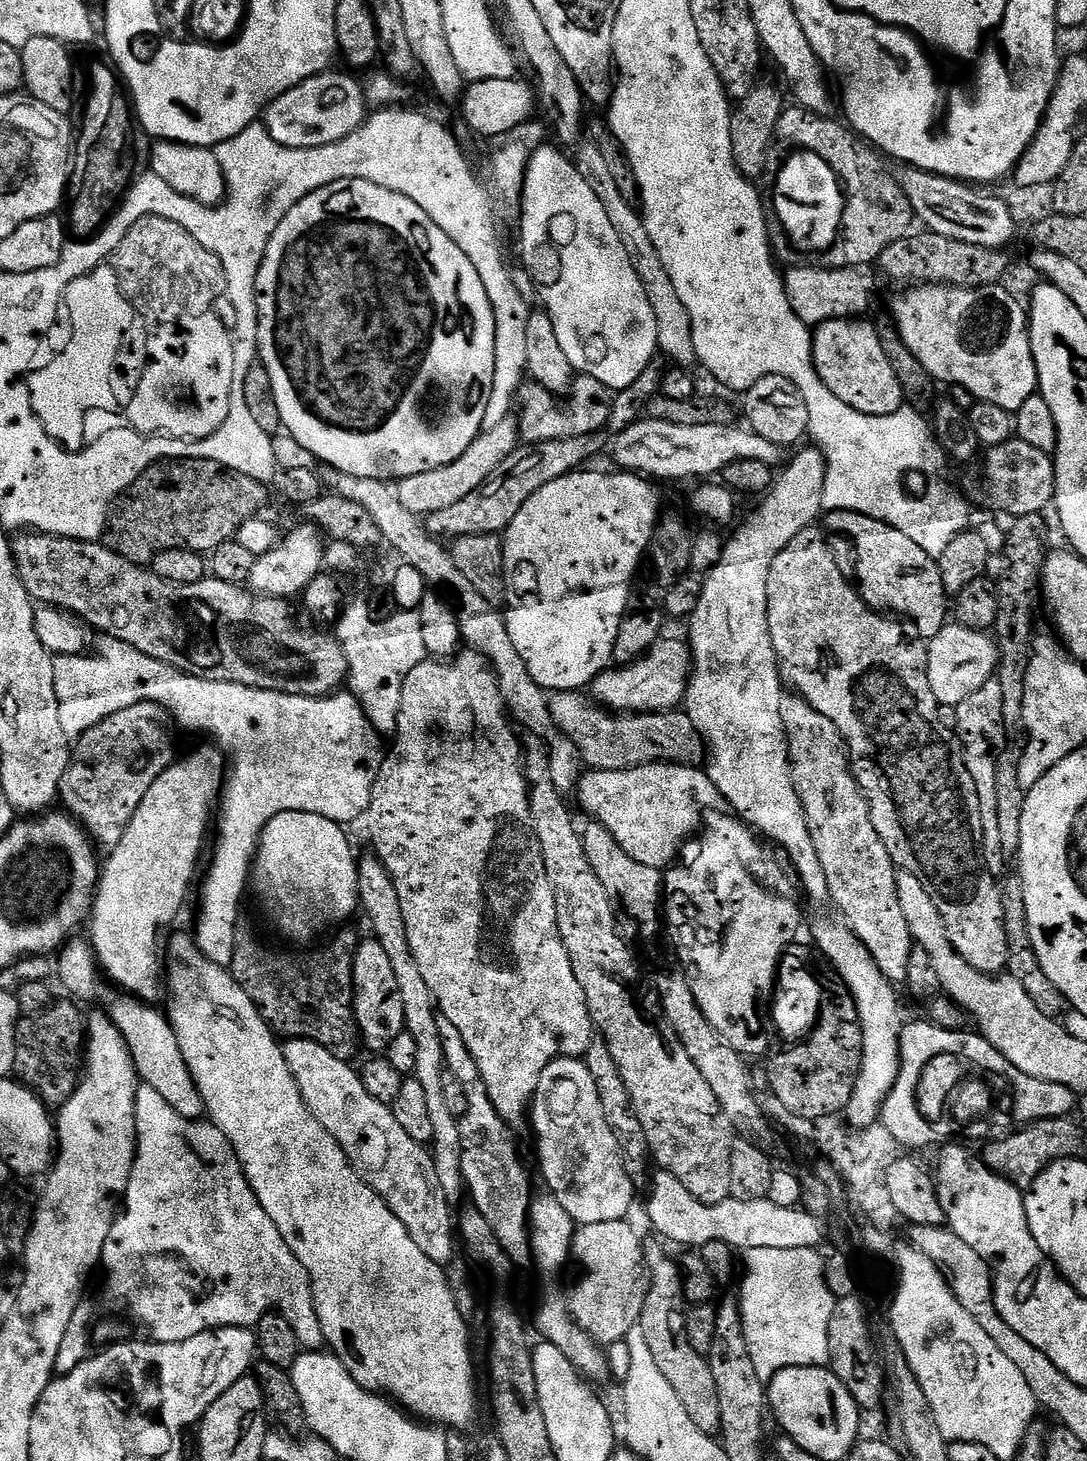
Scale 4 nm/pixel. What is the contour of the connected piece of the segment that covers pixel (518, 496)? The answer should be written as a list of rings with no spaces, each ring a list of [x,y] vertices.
[[[595,435],[580,437],[564,437],[561,440],[546,440],[540,443],[525,443],[507,453],[499,466],[489,474],[486,482],[478,486],[466,498],[454,502],[454,506],[446,506],[446,510],[438,510],[426,516],[426,527],[431,536],[437,538],[455,538],[472,536],[474,533],[487,532],[500,534],[505,531],[518,510],[542,486],[549,484],[560,476],[577,471],[596,452]]]

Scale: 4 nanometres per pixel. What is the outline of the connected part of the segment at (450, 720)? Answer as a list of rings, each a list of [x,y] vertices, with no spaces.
[[[457,651],[451,658],[425,658],[405,678],[396,729],[391,737],[392,749],[389,752],[387,749],[380,761],[366,821],[368,836],[376,847],[373,848],[374,855],[386,866],[394,882],[394,890],[398,890],[398,902],[402,902],[402,918],[406,922],[406,938],[410,942],[414,962],[418,962],[418,970],[422,970],[422,978],[426,978],[426,986],[430,986],[432,996],[436,999],[439,1015],[454,1022],[458,1034],[462,1034],[462,1042],[466,1042],[466,1050],[474,1054],[474,1062],[478,1062],[478,1070],[482,1070],[482,1078],[486,1082],[490,1102],[494,1102],[494,1110],[498,1110],[498,1114],[509,1126],[517,1126],[523,1120],[525,1123],[529,1115],[532,1095],[536,1093],[542,1070],[559,1056],[583,1057],[594,1039],[594,1025],[586,1006],[586,994],[582,994],[582,986],[578,986],[578,978],[574,978],[574,966],[570,966],[566,946],[562,946],[562,938],[558,934],[554,890],[550,886],[550,878],[546,878],[546,862],[542,862],[542,850],[538,846],[530,818],[528,777],[522,763],[521,741],[518,736],[516,740],[512,733],[513,725],[504,707],[504,699],[491,664],[481,652],[465,651]]]

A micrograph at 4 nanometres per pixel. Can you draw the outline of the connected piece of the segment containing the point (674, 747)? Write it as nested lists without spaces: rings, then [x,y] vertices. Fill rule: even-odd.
[[[580,690],[554,692],[547,697],[547,701],[552,723],[578,748],[589,769],[626,770],[661,762],[696,766],[705,759],[704,741],[683,711],[617,714]]]

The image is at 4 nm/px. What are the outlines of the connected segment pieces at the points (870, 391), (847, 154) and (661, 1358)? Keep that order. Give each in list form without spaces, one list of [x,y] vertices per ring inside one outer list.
[[[835,317],[817,325],[813,333],[813,364],[827,389],[851,409],[871,416],[896,413],[903,407],[904,392],[882,350],[875,325],[863,320]]]
[[[788,106],[778,118],[774,136],[784,144],[793,144],[793,149],[818,154],[818,158],[822,158],[836,171],[843,189],[844,213],[838,239],[826,252],[826,264],[829,268],[860,270],[863,264],[875,265],[886,246],[906,235],[913,227],[914,213],[899,179],[888,173],[884,165],[885,157],[847,123],[839,124],[832,119],[831,115],[817,116],[805,108]]]
[[[651,1239],[643,1241],[646,1291],[638,1327],[642,1334],[646,1334],[646,1343],[650,1346],[658,1370],[662,1370],[666,1382],[670,1382],[670,1387],[678,1394],[682,1406],[686,1406],[686,1414],[694,1418],[694,1426],[709,1434],[719,1433],[718,1386],[714,1386],[714,1374],[710,1374],[706,1357],[698,1354],[698,1350],[690,1346],[690,1338],[686,1338],[686,1301],[681,1265],[677,1261],[675,1264],[668,1257],[667,1250],[663,1248],[665,1245],[659,1239]]]

